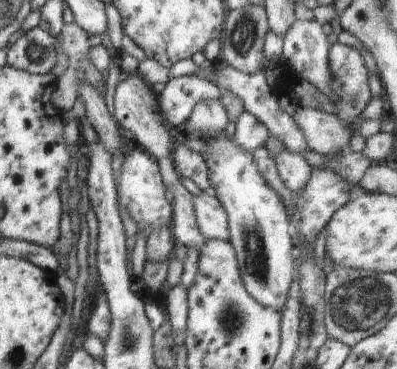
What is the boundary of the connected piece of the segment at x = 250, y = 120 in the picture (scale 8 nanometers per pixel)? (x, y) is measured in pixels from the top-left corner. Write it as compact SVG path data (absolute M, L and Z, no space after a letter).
M244 111L236 121L236 133L232 141L234 145L253 155L254 151L265 147L269 137L268 129L252 113Z

